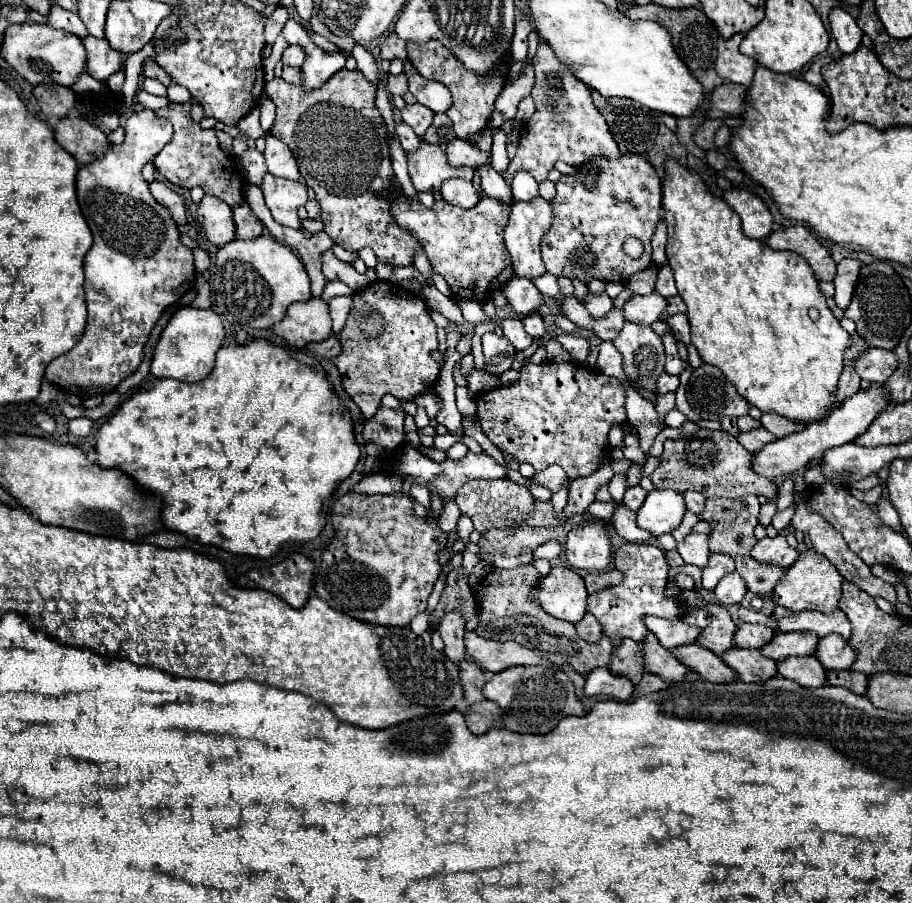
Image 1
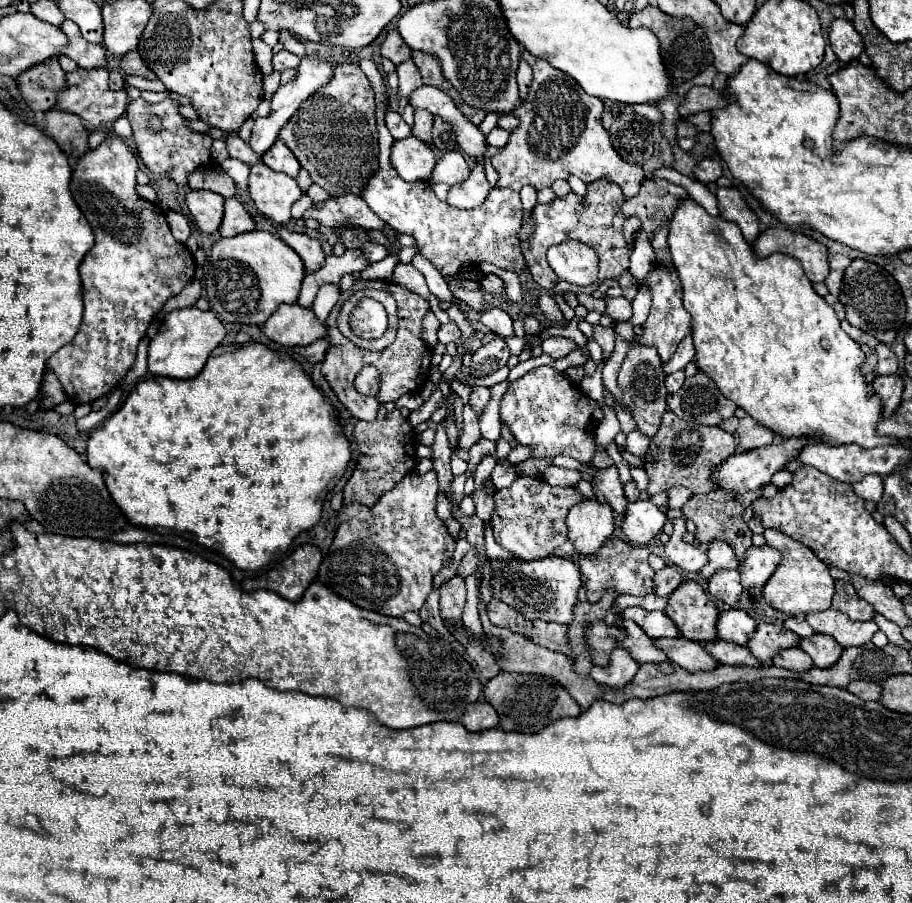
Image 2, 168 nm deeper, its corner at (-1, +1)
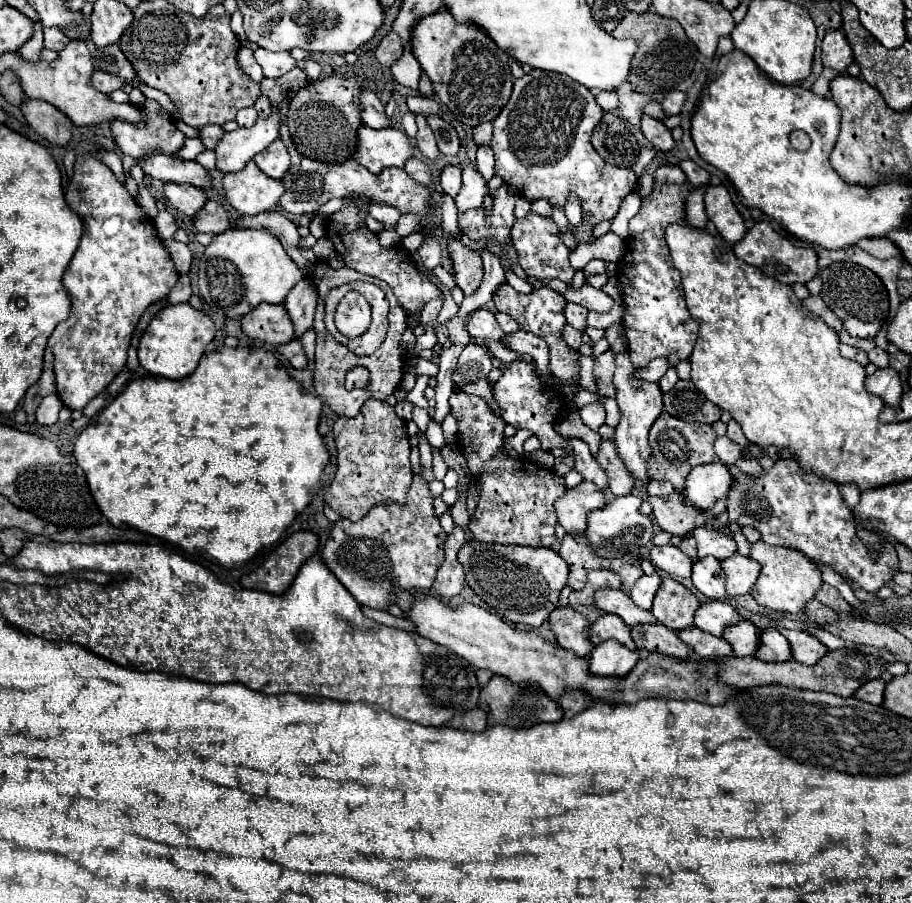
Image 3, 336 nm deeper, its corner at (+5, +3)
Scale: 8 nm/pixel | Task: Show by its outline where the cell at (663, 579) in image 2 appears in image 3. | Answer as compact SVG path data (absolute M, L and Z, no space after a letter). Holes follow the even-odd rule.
M655 572L653 576L641 576L637 582L635 582L635 586L633 586L633 590L629 592L629 598L637 604L637 606L641 606L643 610L651 610L651 602L653 602L653 596L655 596L655 592L657 592L657 586L661 584L661 576Z

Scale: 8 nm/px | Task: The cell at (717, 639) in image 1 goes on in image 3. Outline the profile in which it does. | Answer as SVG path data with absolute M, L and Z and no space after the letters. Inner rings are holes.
M663 578L655 594L651 614L659 624L671 630L685 630L693 626L693 614L697 608L699 600L691 590L687 590L673 578Z

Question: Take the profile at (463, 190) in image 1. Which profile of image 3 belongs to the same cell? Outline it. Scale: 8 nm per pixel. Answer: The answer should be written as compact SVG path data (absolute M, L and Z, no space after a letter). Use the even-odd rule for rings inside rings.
M463 168L463 186L461 192L455 196L455 204L459 212L481 208L483 198L487 194L487 184L483 176L475 168Z

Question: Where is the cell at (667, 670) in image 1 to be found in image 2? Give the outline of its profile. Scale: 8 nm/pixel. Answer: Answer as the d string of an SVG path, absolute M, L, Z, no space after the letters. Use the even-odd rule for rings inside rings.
M623 620L623 630L627 632L627 638L621 642L621 646L633 656L637 664L667 660L665 652L657 650L653 638L649 638L633 620Z

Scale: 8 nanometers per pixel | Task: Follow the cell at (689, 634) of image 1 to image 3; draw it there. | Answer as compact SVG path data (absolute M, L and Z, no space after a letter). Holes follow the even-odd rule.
M613 588L595 590L593 606L597 606L599 610L603 610L607 614L617 614L627 626L655 622L653 614L649 610L641 610L639 606L635 606L629 600L629 596L625 592L621 592L621 590L613 590Z

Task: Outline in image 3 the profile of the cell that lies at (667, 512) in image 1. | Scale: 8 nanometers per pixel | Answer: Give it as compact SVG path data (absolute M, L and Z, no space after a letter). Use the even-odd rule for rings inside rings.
M629 494L629 496L615 498L607 506L587 514L585 538L597 556L621 558L627 552L637 552L641 546L647 546L647 542L653 538L653 522L649 516L639 514L639 506L641 506L641 498Z

